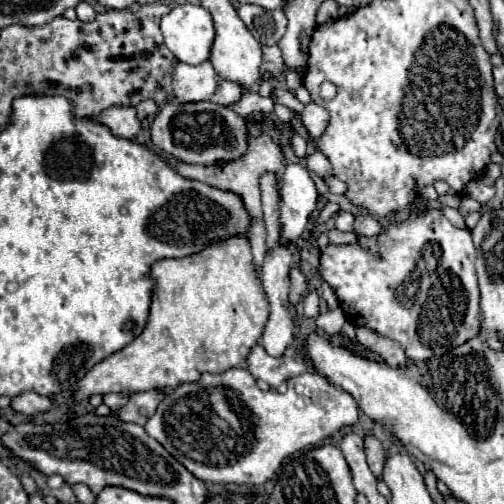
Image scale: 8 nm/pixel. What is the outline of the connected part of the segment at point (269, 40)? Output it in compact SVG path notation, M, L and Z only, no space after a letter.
M239 5L237 15L259 43L275 45L285 35L287 17L283 11L269 11L259 5Z

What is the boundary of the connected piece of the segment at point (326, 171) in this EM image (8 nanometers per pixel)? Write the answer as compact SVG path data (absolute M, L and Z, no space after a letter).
M317 151L317 153L313 153L313 155L307 157L307 169L313 171L315 175L319 175L321 179L333 175L333 171L331 171L331 163L329 163L329 159L327 159L321 151Z

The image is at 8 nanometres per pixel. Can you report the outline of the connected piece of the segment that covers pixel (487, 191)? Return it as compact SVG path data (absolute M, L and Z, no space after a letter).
M474 179L464 187L462 192L484 204L495 196L495 186L488 186L480 179Z

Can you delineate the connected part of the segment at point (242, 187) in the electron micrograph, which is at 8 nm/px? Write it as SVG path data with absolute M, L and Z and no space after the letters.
M259 133L253 143L249 145L249 151L247 155L243 155L241 159L237 161L229 161L229 163L223 163L223 165L187 165L187 163L173 163L173 169L177 173L181 173L183 177L187 179L197 179L197 181L203 181L207 185L213 185L213 187L219 187L219 189L225 189L225 191L233 191L237 195L243 197L245 201L245 207L249 211L249 215L253 217L251 221L251 229L249 229L249 243L251 243L251 251L253 251L253 265L255 269L259 271L259 267L263 265L263 257L265 257L265 227L263 227L263 213L261 213L261 193L259 193L259 177L265 173L265 171L281 171L283 169L283 163L285 163L285 155L283 155L283 149L279 147L277 141L273 141L267 133Z

